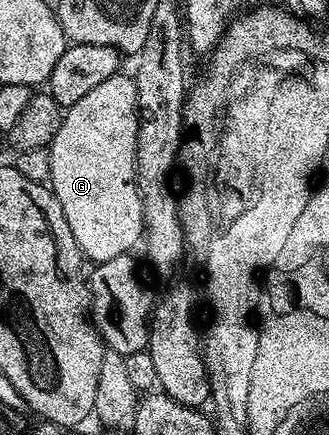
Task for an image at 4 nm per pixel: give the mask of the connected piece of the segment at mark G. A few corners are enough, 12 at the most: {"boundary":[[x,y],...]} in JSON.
{"boundary":[[134,78],[66,108],[51,182],[95,264],[144,238]]}

